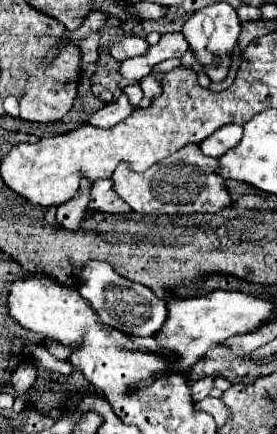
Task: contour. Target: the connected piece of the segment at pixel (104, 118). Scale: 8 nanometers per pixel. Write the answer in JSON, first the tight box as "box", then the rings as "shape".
{"box":[88,96,138,128],"shape":[[[120,96],[118,100],[110,102],[110,104],[104,104],[104,108],[100,108],[88,122],[96,128],[112,128],[116,126],[118,122],[126,120],[128,116],[132,116],[132,112],[138,110],[138,106],[132,106],[128,96]]]}

